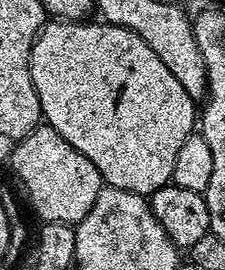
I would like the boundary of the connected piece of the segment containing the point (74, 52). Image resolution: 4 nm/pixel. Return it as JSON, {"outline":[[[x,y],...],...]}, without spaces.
{"outline":[[[48,21],[36,36],[32,47],[32,80],[38,93],[40,114],[47,126],[53,127],[98,169],[107,186],[151,197],[158,189],[171,184],[178,149],[182,149],[186,137],[194,134],[198,123],[197,104],[138,33],[113,23],[92,22]]]}

